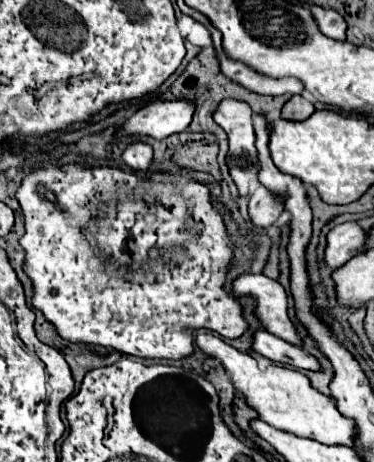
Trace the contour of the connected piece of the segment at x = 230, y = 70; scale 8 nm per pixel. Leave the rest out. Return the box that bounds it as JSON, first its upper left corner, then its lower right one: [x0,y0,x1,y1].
[205,19,305,95]

